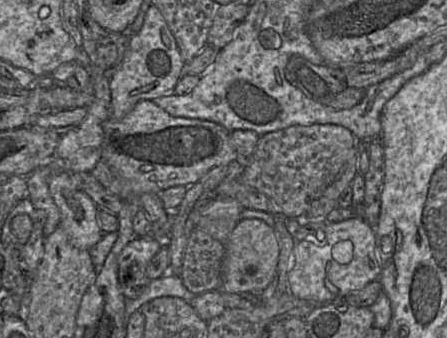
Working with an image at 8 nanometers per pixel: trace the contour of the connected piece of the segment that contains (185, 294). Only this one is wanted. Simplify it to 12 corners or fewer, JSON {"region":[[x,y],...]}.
{"region":[[180,276],[153,279],[137,299],[127,300],[127,314],[163,296],[191,302],[197,297]]}

